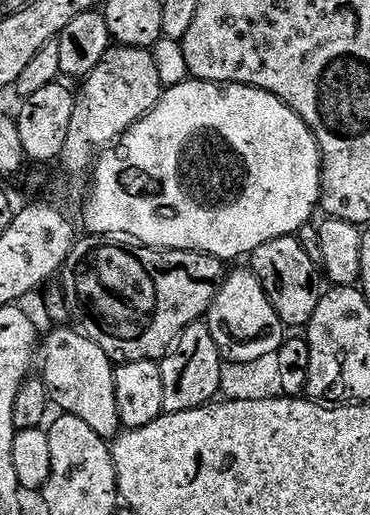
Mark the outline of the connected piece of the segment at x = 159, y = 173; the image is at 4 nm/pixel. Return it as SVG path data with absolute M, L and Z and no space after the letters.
M226 84L224 87L207 87L204 93L183 101L168 117L160 116L155 123L155 135L159 145L139 145L139 133L135 133L135 141L131 141L131 173L123 177L123 185L115 185L115 157L111 161L103 161L99 165L99 193L95 193L95 205L91 205L91 221L95 221L95 229L131 229L131 239L148 249L176 249L186 253L202 253L212 259L223 257L239 257L242 253L254 254L257 247L269 243L273 239L281 239L298 234L299 228L310 219L319 205L319 197L323 193L323 153L319 148L319 140L315 138L315 130L297 111L293 111L277 95L269 91L261 91L252 85Z

